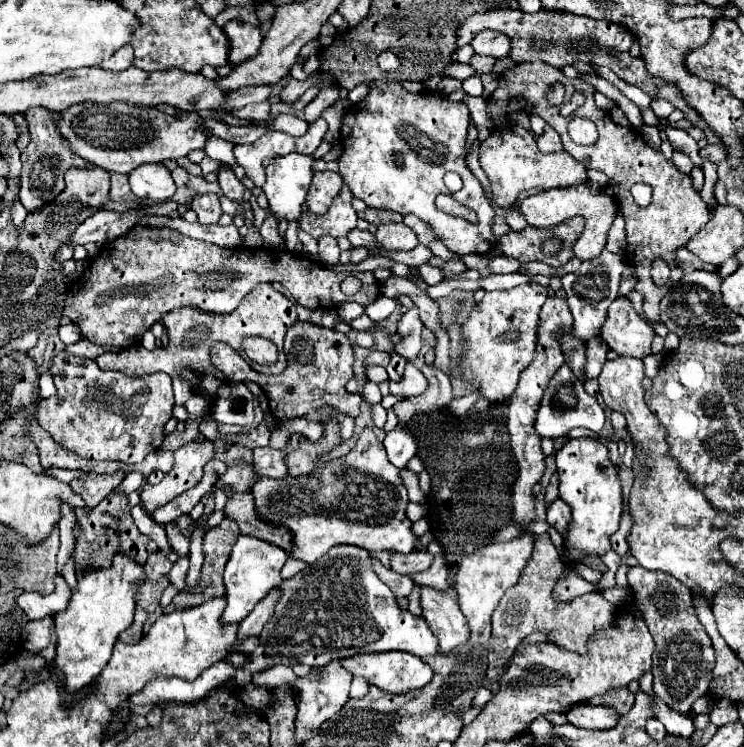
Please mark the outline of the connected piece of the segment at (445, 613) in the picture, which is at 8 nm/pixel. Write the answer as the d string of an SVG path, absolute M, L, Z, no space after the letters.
M421 585L419 591L423 611L421 615L439 639L439 651L451 653L455 647L469 639L469 627L457 605L457 599L453 599L447 591L425 585Z

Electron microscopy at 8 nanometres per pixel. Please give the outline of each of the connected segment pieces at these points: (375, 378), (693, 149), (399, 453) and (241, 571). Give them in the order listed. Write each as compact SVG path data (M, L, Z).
M371 365L367 368L367 378L375 383L380 383L388 379L388 374L385 367Z
M662 119L665 133L670 141L673 150L681 151L688 156L691 155L693 164L702 169L703 159L699 154L699 147L697 142L684 130L679 130L669 126L667 119Z
M395 427L385 439L383 439L383 447L387 451L387 459L399 467L405 469L407 461L415 455L417 451L417 443L415 437L405 429L405 427Z
M241 535L237 539L237 543L233 545L233 551L229 555L229 561L225 565L223 571L223 583L225 583L225 611L221 615L221 625L235 625L241 623L251 611L253 607L271 591L281 583L281 567L287 561L287 551L283 551L281 547L275 547L271 543L265 543L261 539L255 537L247 537Z

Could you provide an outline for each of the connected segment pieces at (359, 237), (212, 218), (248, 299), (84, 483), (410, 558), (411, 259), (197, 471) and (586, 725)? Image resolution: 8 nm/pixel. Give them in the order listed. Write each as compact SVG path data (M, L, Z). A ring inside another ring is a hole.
M353 229L353 231L349 232L347 238L349 239L349 241L351 241L351 245L354 248L366 247L370 251L374 251L378 248L376 247L377 242L375 236L367 230L362 231L359 229Z
M199 195L199 197L193 197L191 209L197 213L197 221L201 225L217 223L219 217L221 217L221 207L219 207L219 197L217 195Z
M259 285L243 297L239 307L231 314L207 313L193 307L183 307L167 313L161 321L163 325L167 325L167 337L169 337L167 347L157 347L153 351L147 351L142 345L137 344L126 348L121 353L103 353L95 357L95 363L99 365L99 369L121 371L131 377L141 377L149 373L167 373L171 379L185 377L193 395L199 395L207 401L207 405L213 405L215 403L213 397L217 395L217 389L225 383L225 375L219 369L215 369L209 359L211 345L217 341L223 341L235 347L237 351L241 351L243 337L265 337L275 343L277 353L281 355L283 337L287 329L297 321L297 313L295 313L295 305L279 291L275 291L271 285Z
M89 473L83 479L77 479L73 483L73 491L83 497L83 501L89 503L89 507L95 507L101 499L105 499L121 481L125 479L123 473L113 473L113 475L97 475Z
M411 551L407 555L399 555L399 553L391 553L391 569L401 573L401 575L411 575L417 571L425 571L429 569L429 565L433 563L433 555L429 551Z
M417 245L411 251L388 253L386 256L395 263L405 263L407 267L419 267L419 265L427 263L427 259L431 257L431 251L425 245Z
M193 441L179 447L175 451L175 465L171 473L167 473L161 483L143 487L143 509L151 513L181 495L183 491L195 487L195 483L199 483L199 479L203 477L203 467L207 465L207 461L213 459L213 453L215 447L209 441Z
M579 705L567 711L567 721L581 729L613 729L619 721L619 715L611 707Z

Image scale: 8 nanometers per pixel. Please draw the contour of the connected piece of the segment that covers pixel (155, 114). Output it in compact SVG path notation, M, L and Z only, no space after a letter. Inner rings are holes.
M109 103L107 109L89 109L89 107L67 107L59 111L59 119L55 127L59 135L67 141L71 151L79 155L83 161L101 167L105 171L129 173L143 163L163 163L167 159L185 157L193 149L205 147L205 133L199 129L199 123L205 123L217 137L237 145L237 143L255 143L267 129L285 131L293 137L307 133L307 121L295 115L279 115L269 125L251 125L251 127L233 127L215 119L203 119L199 113L183 113L183 115L167 115L157 111L155 107L135 107L127 103Z

